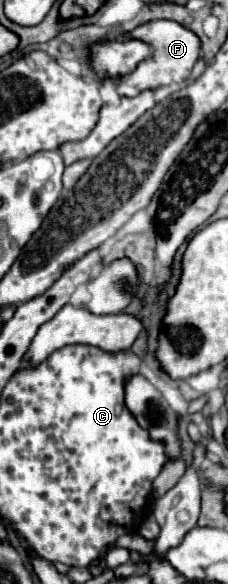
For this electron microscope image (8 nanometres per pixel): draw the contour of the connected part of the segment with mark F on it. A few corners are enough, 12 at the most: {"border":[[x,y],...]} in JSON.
{"border":[[150,21],[128,37],[152,45],[152,61],[120,81],[136,97],[190,77],[200,37],[176,21]]}

